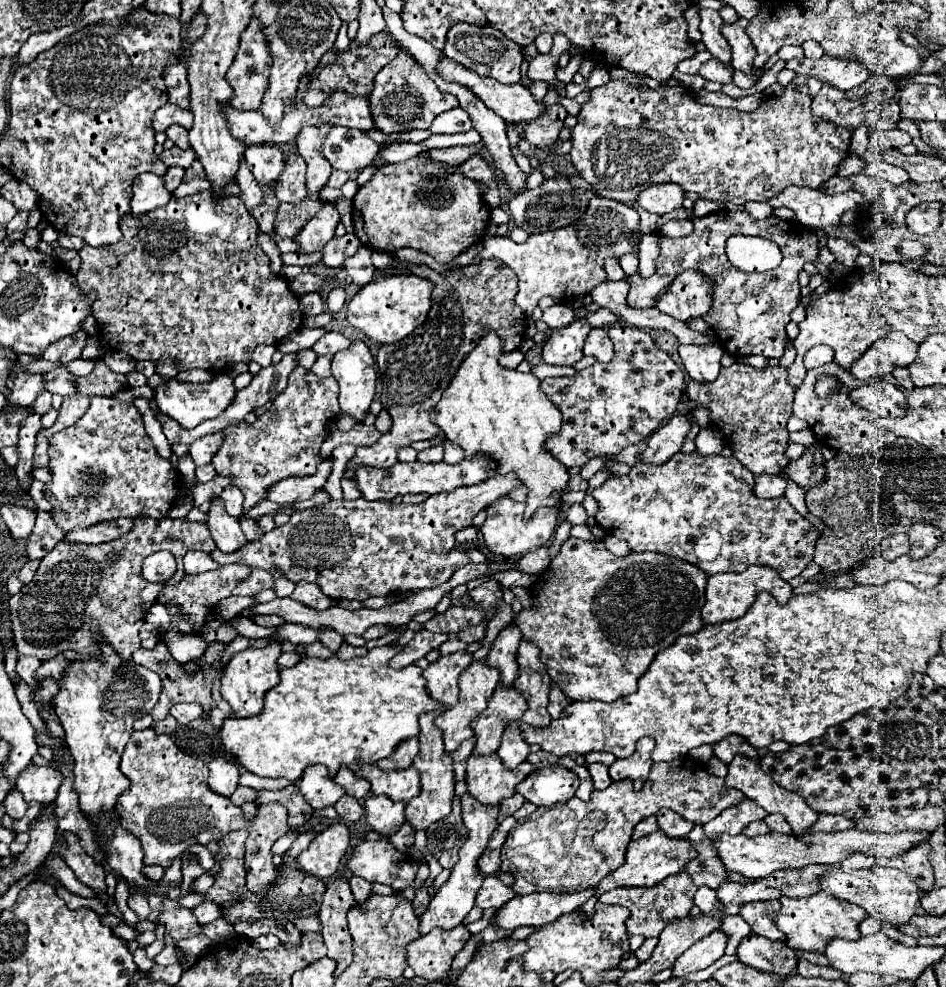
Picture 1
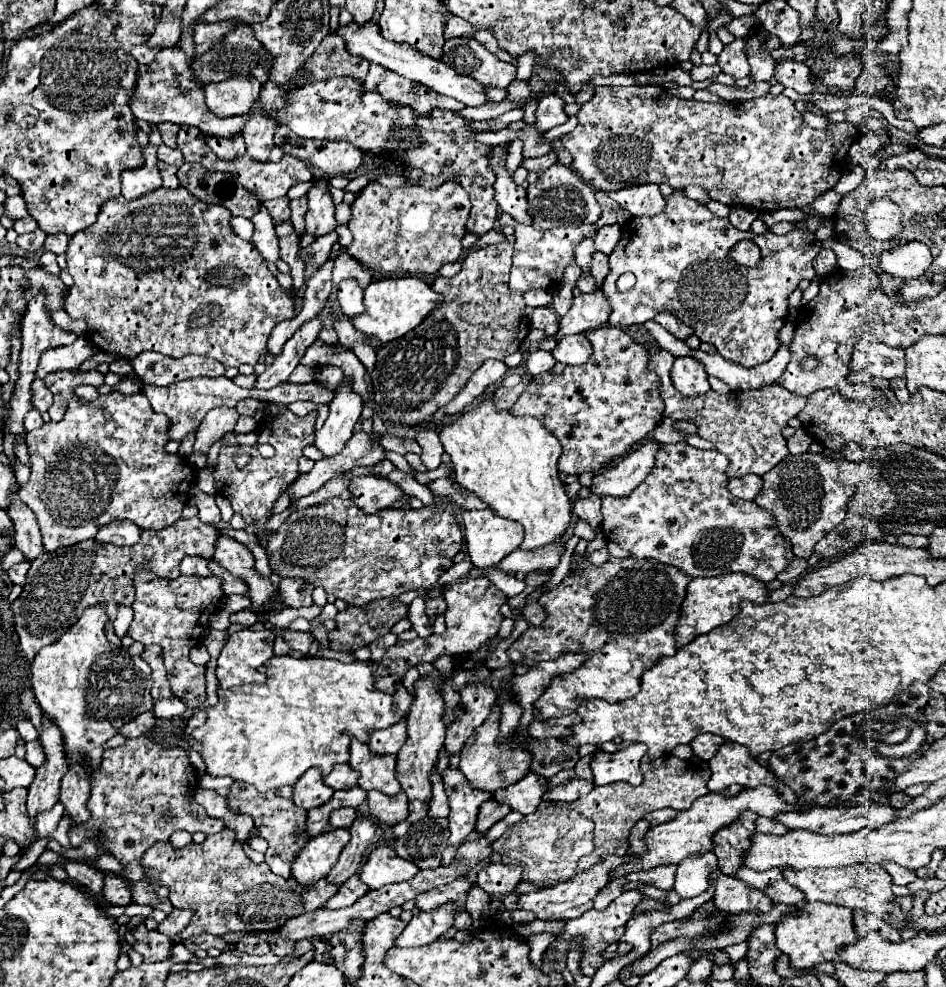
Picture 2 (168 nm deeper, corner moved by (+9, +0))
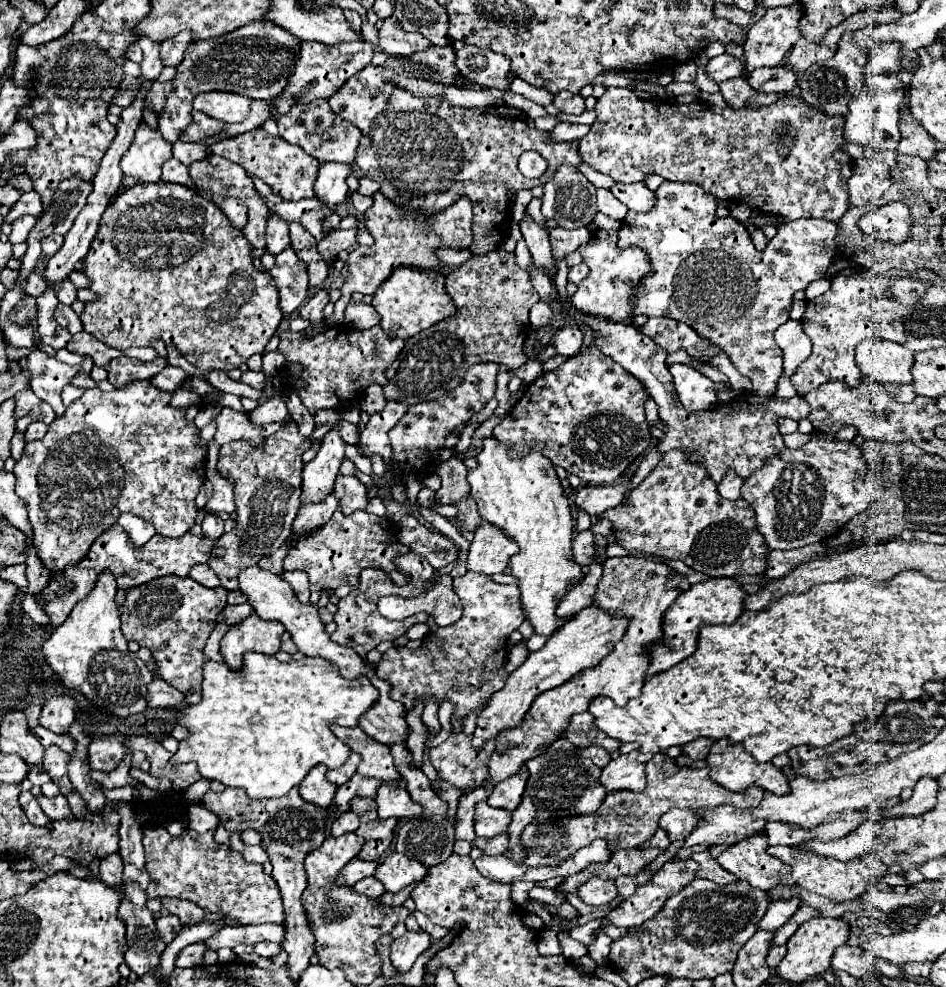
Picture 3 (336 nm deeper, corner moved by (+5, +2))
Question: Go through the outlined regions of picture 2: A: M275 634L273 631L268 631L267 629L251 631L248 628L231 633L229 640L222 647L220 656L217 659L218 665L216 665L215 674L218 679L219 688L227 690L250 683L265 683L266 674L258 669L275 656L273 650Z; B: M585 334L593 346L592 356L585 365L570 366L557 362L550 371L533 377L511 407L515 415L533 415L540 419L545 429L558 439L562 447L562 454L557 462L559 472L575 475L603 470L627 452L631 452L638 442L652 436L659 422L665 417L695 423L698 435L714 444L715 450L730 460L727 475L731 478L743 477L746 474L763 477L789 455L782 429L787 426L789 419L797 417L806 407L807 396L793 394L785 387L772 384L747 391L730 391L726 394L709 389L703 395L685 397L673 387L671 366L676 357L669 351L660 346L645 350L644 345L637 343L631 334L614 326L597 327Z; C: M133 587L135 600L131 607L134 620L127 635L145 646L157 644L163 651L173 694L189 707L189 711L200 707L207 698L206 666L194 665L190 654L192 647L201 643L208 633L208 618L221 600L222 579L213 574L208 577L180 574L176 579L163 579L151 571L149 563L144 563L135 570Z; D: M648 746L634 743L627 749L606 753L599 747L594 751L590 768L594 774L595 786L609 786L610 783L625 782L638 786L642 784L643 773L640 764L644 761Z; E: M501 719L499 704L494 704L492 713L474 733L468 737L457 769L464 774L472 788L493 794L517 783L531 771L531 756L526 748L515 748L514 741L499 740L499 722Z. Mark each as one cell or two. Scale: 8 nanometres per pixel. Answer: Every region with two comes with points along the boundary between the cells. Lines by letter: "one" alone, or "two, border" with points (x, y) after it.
A: one
B: two, border (648, 350), (648, 367), (659, 377), (659, 395), (664, 404), (663, 414), (665, 416)
C: one
D: one
E: one

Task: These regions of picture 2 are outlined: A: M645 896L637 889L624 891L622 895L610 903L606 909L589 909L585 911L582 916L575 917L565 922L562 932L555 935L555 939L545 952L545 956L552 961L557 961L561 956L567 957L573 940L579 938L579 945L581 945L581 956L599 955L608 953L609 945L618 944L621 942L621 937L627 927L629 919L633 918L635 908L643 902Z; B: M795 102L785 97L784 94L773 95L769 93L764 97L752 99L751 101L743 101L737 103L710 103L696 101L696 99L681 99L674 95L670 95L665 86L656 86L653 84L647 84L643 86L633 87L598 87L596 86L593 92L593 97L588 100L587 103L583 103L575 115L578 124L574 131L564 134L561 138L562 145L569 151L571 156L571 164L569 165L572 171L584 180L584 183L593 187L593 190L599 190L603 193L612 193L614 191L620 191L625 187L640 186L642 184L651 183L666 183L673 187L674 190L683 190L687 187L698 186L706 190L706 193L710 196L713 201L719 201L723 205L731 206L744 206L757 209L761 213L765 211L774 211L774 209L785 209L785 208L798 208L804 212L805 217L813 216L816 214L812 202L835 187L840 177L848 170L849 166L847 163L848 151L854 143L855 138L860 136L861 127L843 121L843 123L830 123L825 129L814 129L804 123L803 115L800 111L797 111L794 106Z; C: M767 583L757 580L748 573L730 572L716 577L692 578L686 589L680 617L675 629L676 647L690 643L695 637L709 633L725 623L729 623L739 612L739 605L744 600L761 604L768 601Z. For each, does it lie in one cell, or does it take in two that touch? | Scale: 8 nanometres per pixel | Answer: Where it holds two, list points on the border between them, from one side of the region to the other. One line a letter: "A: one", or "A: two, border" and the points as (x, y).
A: one
B: one
C: one

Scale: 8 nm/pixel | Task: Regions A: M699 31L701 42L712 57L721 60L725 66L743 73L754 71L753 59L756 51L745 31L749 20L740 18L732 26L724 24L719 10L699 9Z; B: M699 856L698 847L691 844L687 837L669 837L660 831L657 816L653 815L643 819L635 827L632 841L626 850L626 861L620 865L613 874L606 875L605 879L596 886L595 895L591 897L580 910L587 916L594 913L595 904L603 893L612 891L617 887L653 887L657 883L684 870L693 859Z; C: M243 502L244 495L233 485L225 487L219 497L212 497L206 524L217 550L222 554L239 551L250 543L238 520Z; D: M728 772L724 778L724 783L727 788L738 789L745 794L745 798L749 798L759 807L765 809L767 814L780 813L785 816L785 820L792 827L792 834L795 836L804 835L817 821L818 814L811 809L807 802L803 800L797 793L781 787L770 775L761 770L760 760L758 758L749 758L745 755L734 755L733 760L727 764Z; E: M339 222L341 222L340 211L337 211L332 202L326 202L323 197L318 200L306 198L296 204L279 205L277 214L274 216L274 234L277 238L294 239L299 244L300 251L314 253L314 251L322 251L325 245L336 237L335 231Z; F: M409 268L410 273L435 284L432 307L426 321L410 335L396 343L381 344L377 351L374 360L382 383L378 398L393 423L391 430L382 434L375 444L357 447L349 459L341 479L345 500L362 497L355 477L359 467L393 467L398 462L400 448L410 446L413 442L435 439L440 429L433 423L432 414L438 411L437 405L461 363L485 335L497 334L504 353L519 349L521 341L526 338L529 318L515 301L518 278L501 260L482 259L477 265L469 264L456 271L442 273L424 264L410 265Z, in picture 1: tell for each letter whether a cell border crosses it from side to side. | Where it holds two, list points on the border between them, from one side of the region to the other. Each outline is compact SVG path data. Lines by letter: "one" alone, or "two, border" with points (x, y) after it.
A: two, border (724, 24), (721, 27), (721, 31), (729, 45), (730, 65)
B: two, border (659, 830), (645, 834), (632, 840)
C: two, border (220, 495), (224, 508), (237, 518)
D: one
E: two, border (324, 200), (321, 203), (320, 209), (300, 229), (298, 235), (293, 238)
F: one

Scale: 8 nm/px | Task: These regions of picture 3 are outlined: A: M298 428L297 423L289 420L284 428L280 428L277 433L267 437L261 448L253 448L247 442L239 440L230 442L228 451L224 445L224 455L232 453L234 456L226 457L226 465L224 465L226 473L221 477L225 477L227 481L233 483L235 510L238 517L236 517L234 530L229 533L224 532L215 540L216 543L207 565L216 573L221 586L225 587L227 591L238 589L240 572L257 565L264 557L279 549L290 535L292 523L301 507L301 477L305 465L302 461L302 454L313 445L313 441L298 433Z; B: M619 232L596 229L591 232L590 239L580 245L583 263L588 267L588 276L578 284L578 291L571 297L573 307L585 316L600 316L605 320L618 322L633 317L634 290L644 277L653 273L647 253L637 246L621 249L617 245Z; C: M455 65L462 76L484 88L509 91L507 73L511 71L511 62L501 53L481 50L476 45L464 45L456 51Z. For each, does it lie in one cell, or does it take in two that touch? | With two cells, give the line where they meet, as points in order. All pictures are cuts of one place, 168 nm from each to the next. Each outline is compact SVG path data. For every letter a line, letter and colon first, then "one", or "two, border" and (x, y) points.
A: one
B: one
C: one

